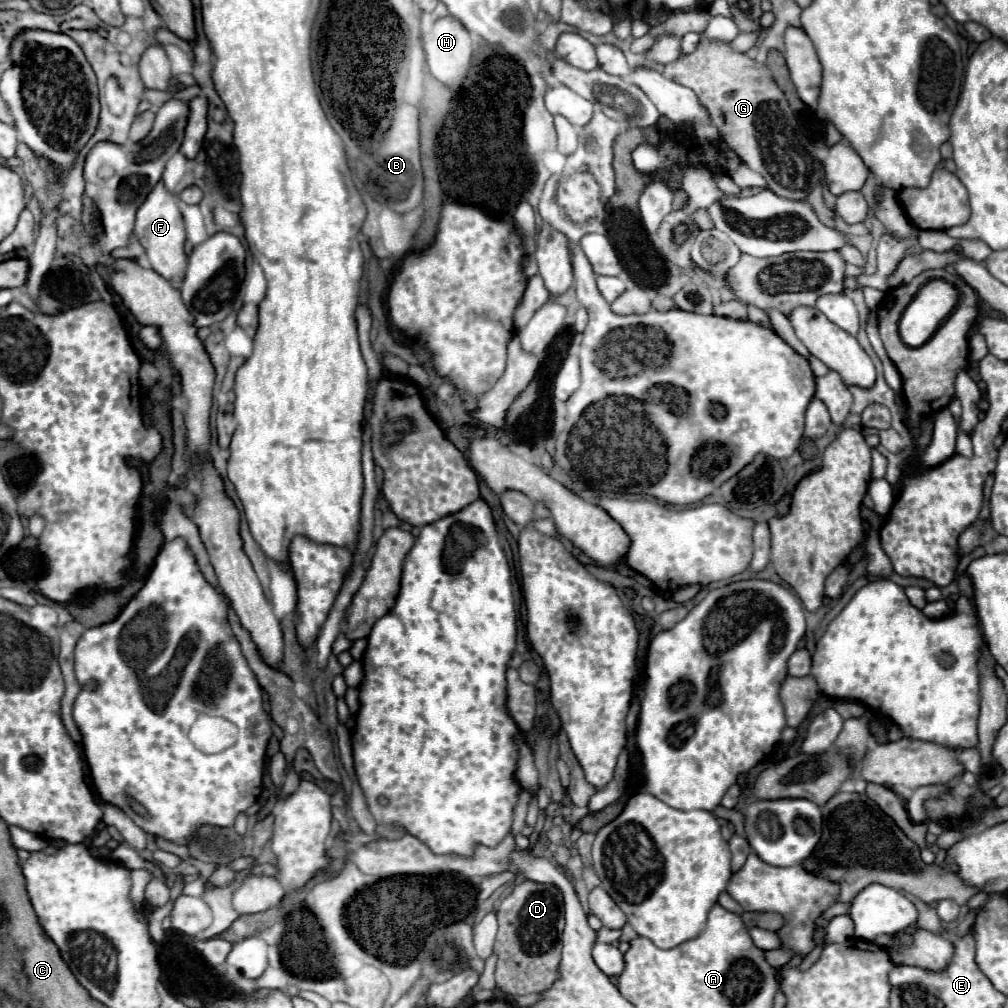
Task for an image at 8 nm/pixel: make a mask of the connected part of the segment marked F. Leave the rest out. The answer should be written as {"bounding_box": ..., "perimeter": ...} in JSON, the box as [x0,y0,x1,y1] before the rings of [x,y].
{"bounding_box":[135,182,187,280],"perimeter":[[[159,182],[147,200],[137,210],[135,220],[135,234],[141,242],[141,246],[147,252],[147,258],[151,262],[151,268],[161,274],[167,280],[181,280],[185,268],[187,268],[187,256],[185,256],[185,222],[177,208],[177,198],[165,188],[163,182]]]}

